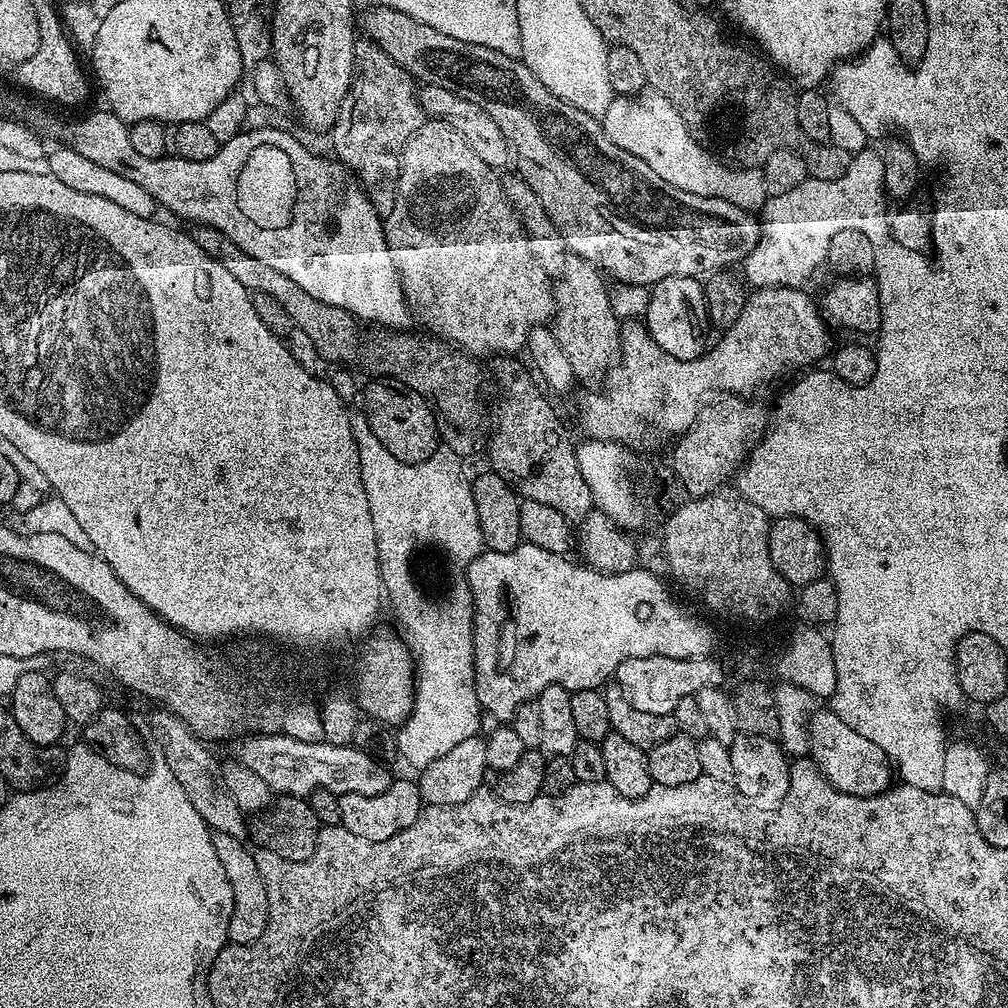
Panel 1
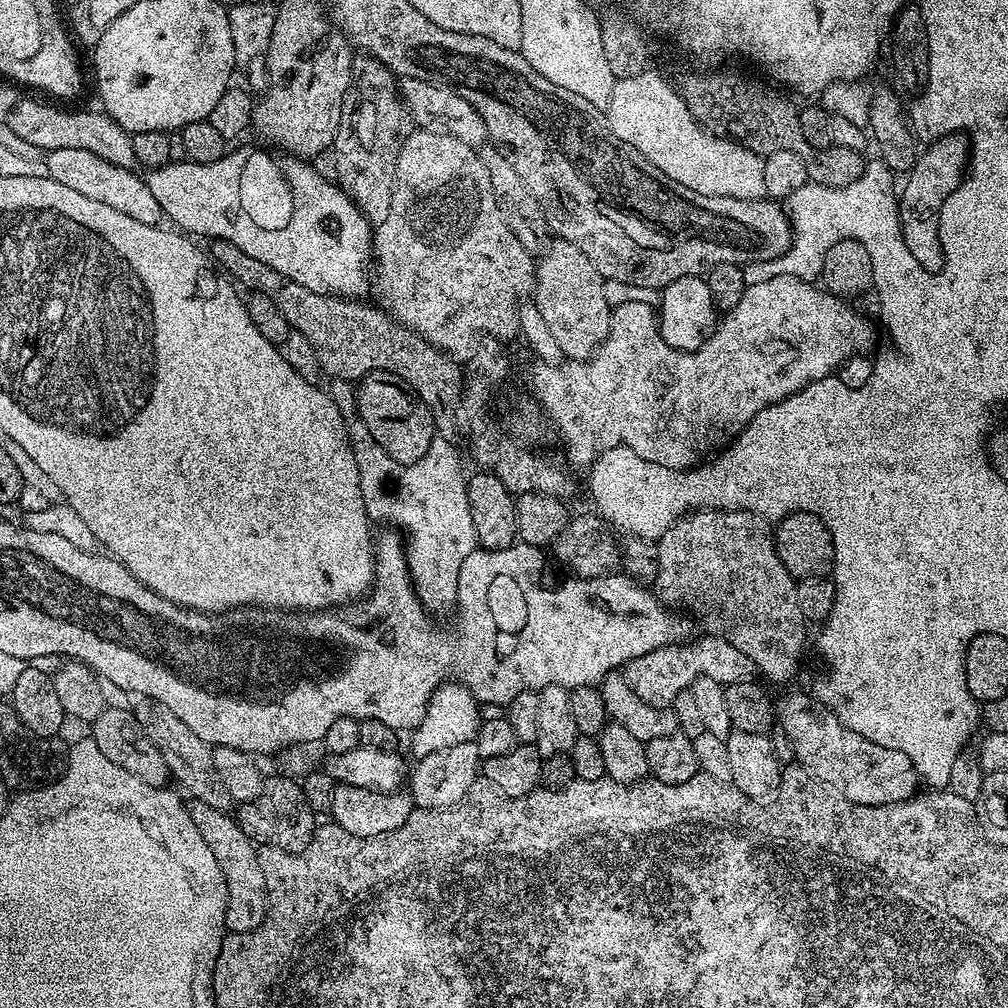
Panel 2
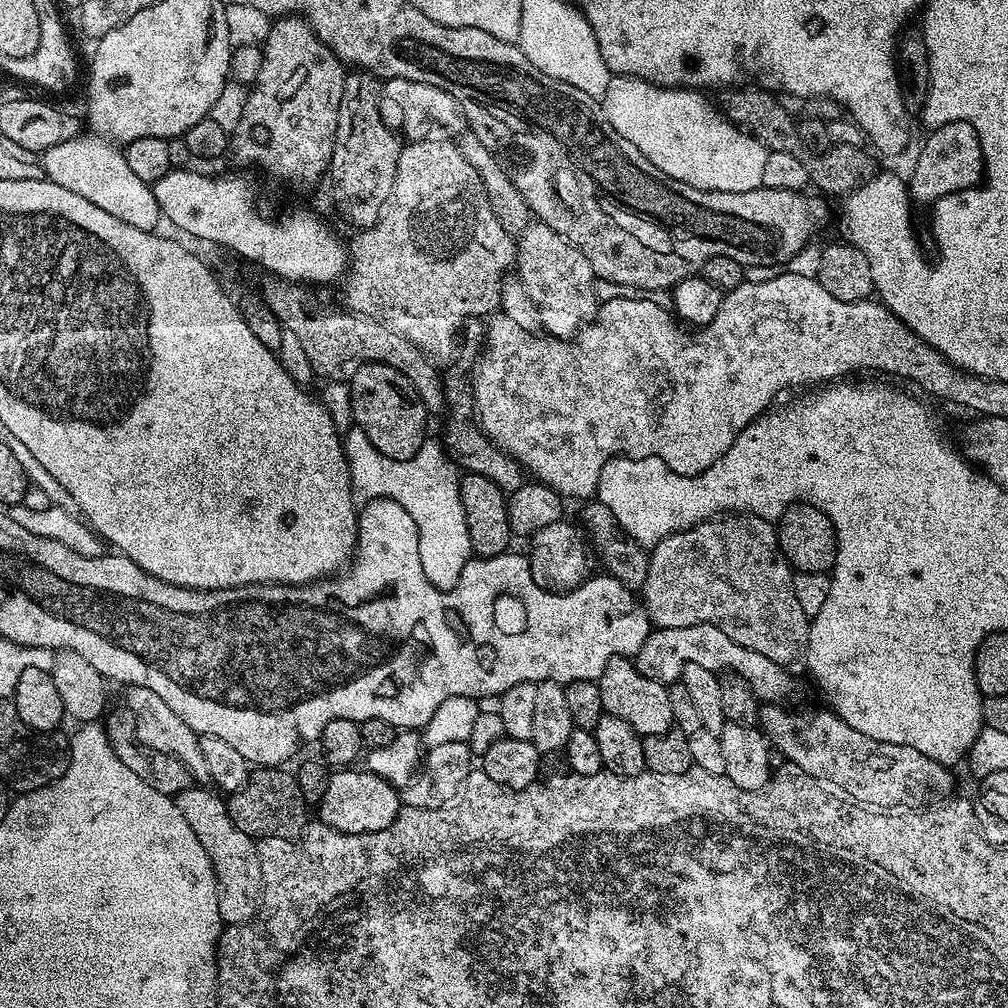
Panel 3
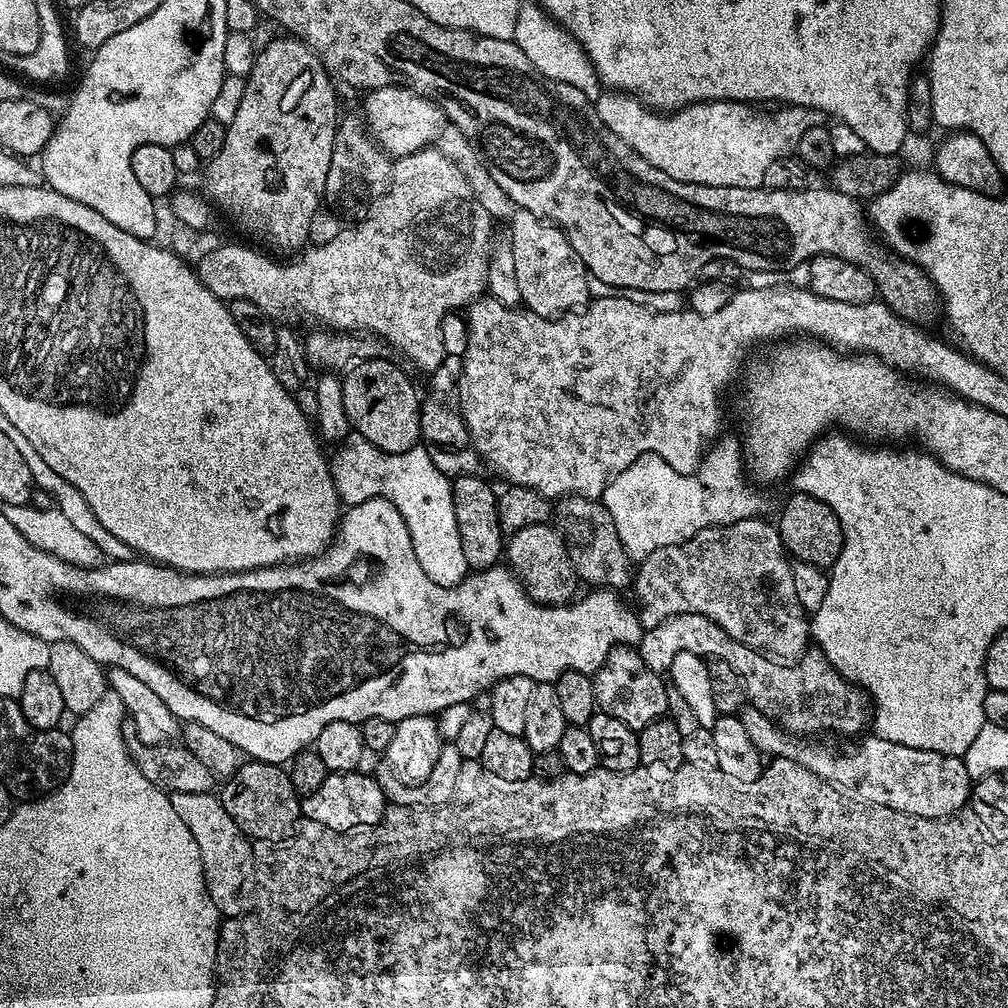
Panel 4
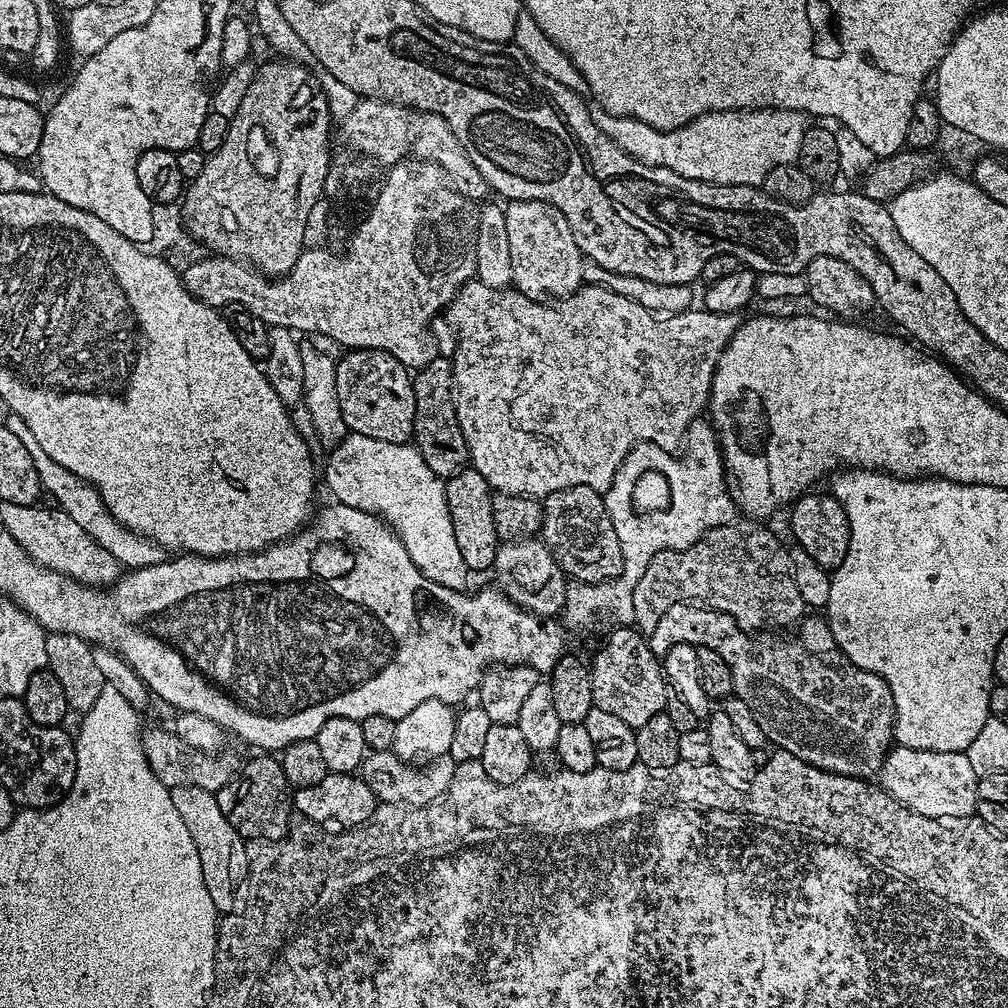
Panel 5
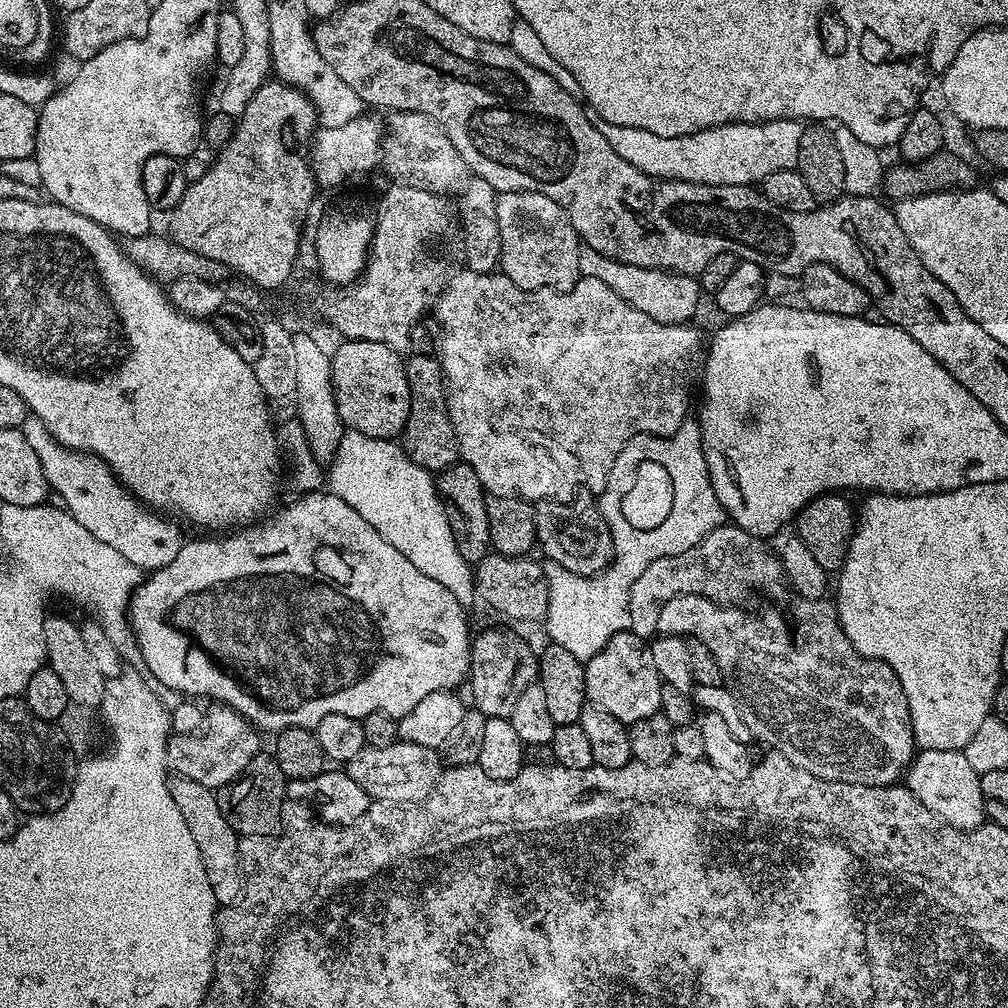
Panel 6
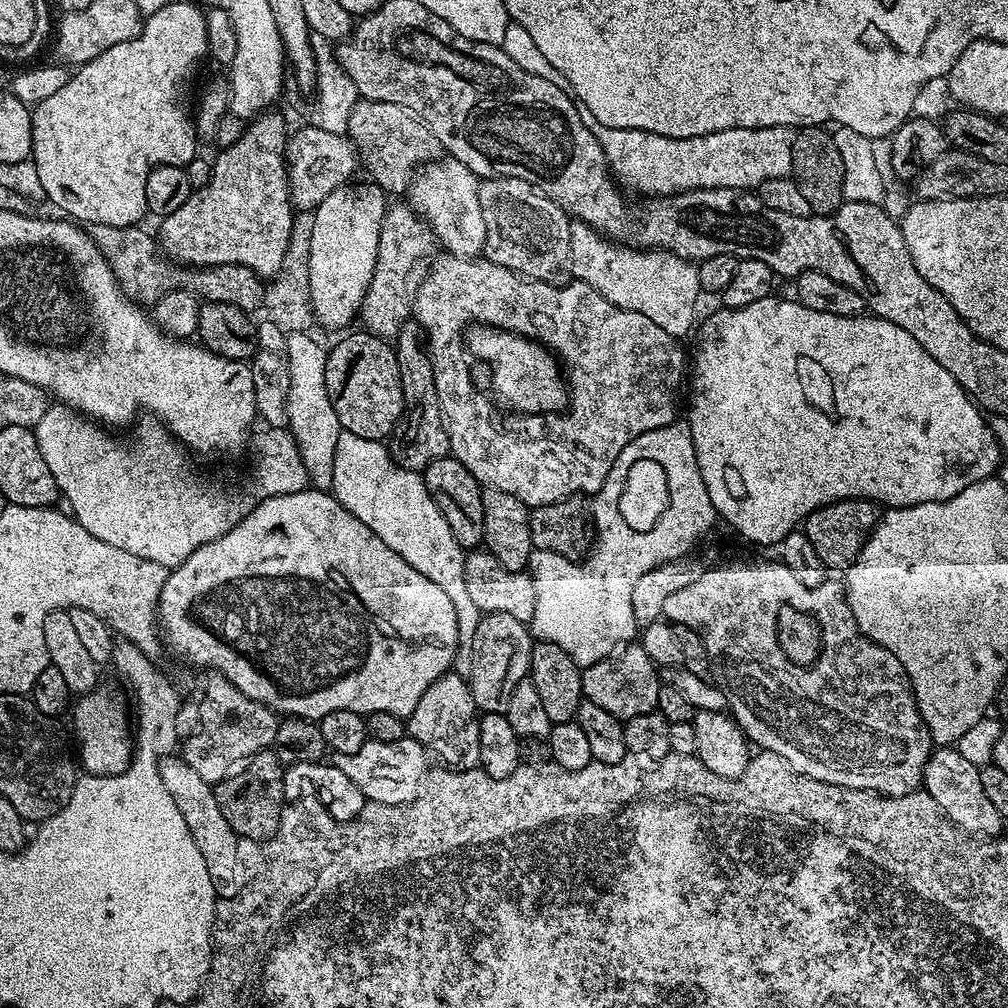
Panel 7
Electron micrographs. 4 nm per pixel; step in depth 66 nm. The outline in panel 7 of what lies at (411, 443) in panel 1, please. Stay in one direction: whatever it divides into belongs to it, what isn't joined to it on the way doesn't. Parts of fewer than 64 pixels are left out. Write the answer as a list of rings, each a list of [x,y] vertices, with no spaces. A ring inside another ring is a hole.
[[[367,330],[359,331],[342,337],[333,348],[327,349],[326,390],[330,394],[334,414],[338,414],[338,422],[343,431],[358,434],[358,438],[370,438],[384,442],[391,437],[396,423],[406,411],[396,349],[385,337],[375,336]]]

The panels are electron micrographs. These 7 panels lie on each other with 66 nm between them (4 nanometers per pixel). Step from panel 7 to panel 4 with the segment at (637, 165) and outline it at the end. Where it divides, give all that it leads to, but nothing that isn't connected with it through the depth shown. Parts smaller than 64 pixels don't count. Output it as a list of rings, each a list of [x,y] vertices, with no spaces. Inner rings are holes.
[[[615,90],[601,91],[594,103],[598,118],[650,166],[658,166],[678,182],[702,186],[761,187],[766,169],[776,160],[791,157],[802,134],[826,120],[822,110],[813,108],[789,104],[777,107],[777,112],[755,112],[751,103],[734,100],[687,104],[665,114],[649,108],[635,95]]]

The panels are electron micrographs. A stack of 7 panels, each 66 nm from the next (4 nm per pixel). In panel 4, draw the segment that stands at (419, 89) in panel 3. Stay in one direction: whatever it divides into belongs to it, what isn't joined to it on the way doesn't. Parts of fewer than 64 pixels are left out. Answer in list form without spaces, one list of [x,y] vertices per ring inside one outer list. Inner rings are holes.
[[[393,82],[369,91],[365,96],[368,97],[365,98],[362,109],[364,123],[368,125],[372,139],[393,158],[414,154],[429,147],[446,126],[444,109],[439,103],[413,88]]]

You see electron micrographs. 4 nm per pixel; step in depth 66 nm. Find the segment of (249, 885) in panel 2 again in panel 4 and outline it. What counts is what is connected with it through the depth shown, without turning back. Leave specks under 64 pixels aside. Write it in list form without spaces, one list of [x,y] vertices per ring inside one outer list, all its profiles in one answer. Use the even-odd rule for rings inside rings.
[[[173,792],[171,798],[178,818],[186,822],[190,834],[194,834],[194,842],[198,842],[204,881],[214,906],[226,912],[241,910],[244,904],[240,900],[239,891],[242,890],[245,875],[250,872],[250,862],[246,846],[243,845],[239,831],[236,830],[234,818],[226,814],[226,806],[222,806],[219,795],[212,792],[199,792],[198,794]]]

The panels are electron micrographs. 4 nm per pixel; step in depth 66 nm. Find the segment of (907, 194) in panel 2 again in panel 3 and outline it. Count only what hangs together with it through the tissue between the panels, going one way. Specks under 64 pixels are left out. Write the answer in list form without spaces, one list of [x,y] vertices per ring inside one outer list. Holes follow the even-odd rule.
[[[950,122],[933,129],[923,144],[911,176],[908,176],[909,195],[915,203],[935,204],[952,193],[977,187],[984,178],[984,155],[981,139],[968,122]]]

